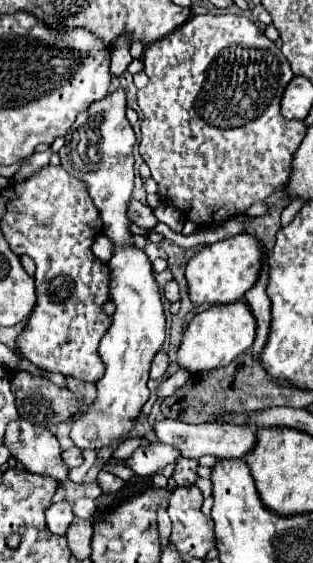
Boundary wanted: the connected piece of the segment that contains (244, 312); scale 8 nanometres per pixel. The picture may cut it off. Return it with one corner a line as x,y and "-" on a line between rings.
244,300
210,306
208,310
198,312
190,320
182,336
182,344
178,348
178,364
194,374
226,366
252,346
254,336
256,336
256,318

